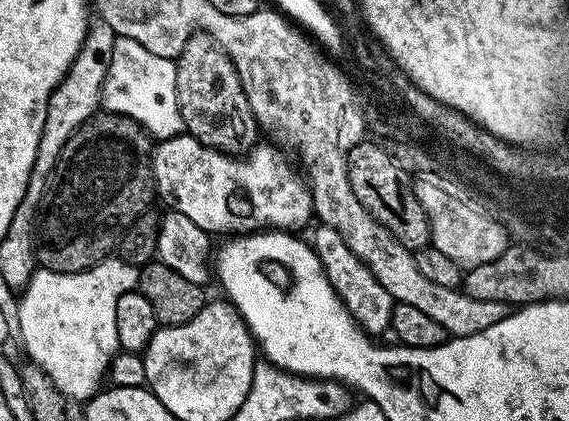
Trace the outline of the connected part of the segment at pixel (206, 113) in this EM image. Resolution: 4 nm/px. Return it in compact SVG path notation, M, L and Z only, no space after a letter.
M195 33L187 40L179 57L176 57L177 70L177 102L181 110L184 131L191 135L206 148L217 149L227 155L246 154L258 143L259 127L252 114L248 99L245 98L239 75L232 62L218 47L207 33Z

